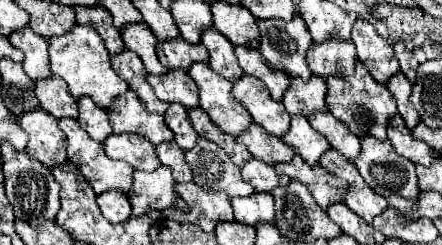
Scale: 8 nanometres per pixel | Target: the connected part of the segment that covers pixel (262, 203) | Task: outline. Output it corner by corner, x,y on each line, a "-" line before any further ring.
252,193
248,197
232,197
230,205
234,209
236,221
246,225
274,219
274,199
270,193

